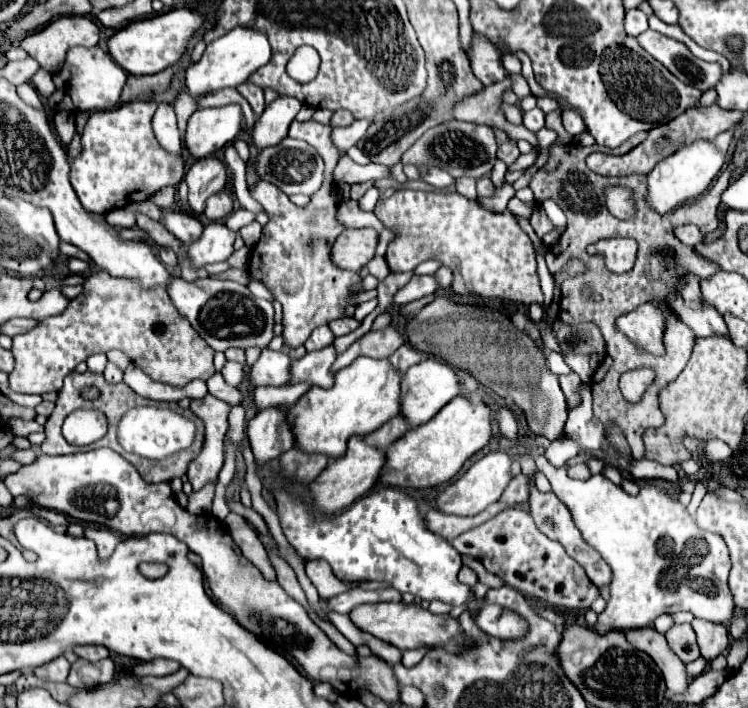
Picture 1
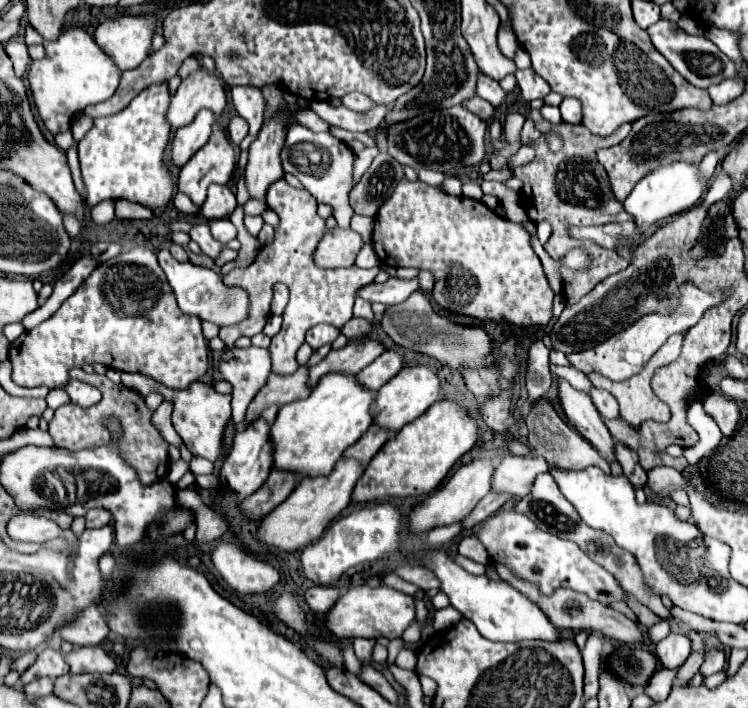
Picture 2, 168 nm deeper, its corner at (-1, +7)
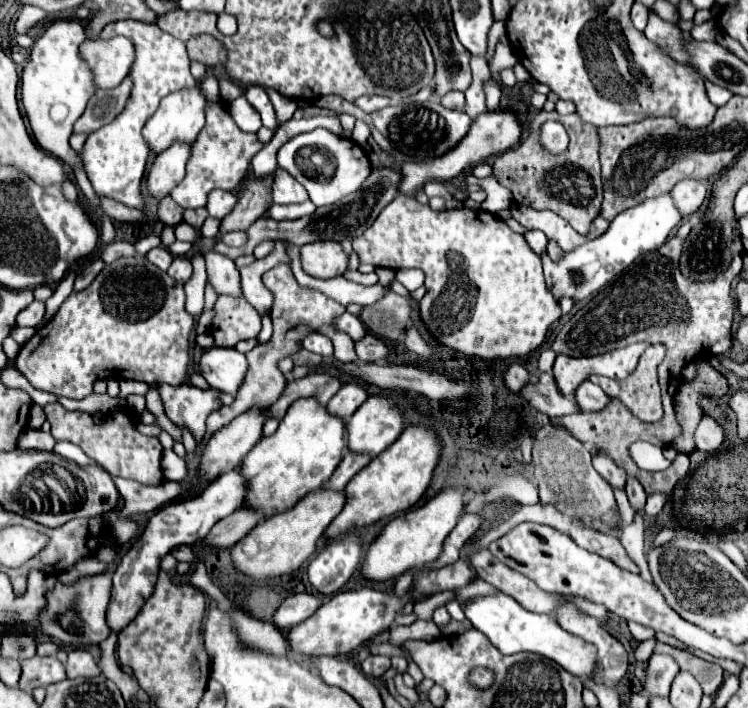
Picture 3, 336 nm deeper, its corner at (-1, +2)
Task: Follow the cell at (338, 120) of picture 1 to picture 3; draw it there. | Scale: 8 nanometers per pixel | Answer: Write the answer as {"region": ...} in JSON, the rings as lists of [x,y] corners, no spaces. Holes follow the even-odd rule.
{"region":[[[372,95],[372,97],[360,97],[360,99],[356,99],[356,101],[354,101],[354,105],[356,105],[358,109],[362,109],[364,113],[368,113],[368,115],[370,115],[370,113],[374,113],[376,109],[384,109],[384,107],[392,105],[392,99]]]}

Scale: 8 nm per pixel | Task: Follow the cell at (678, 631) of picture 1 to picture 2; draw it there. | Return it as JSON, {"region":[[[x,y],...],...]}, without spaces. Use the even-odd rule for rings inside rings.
{"region":[[[670,632],[664,640],[656,644],[656,660],[662,668],[678,668],[690,656],[690,640],[682,634]]]}

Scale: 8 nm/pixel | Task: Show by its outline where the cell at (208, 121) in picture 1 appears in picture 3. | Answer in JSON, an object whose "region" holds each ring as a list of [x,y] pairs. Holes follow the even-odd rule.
{"region":[[[176,141],[172,147],[168,147],[156,157],[148,173],[148,191],[156,199],[164,199],[174,189],[174,185],[180,183],[180,179],[184,177],[186,163],[192,155],[190,151],[192,151],[192,143]]]}

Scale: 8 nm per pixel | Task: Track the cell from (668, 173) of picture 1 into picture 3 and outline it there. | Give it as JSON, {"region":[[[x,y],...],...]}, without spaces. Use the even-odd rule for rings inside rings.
{"region":[[[662,193],[660,197],[642,201],[640,205],[626,209],[624,213],[618,213],[602,237],[592,239],[592,241],[576,247],[570,253],[564,253],[562,261],[554,263],[548,255],[542,257],[548,289],[552,291],[552,295],[556,299],[570,297],[570,299],[580,301],[580,299],[594,295],[602,285],[606,285],[622,269],[626,269],[636,257],[662,247],[664,241],[668,239],[670,231],[674,227],[678,227],[682,223],[682,219],[684,217],[678,211],[678,207],[674,205],[674,199],[670,193]]]}

